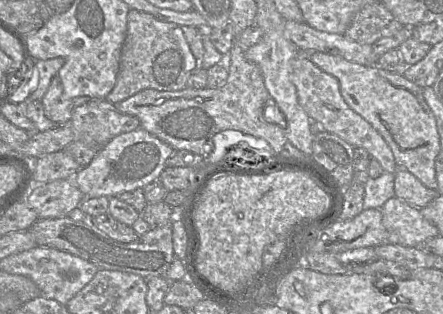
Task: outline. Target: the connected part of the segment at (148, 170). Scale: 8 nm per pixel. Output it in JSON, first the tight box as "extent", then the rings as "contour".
{"extent":[72,127,174,198],"contour":[[[139,127],[111,139],[72,180],[84,198],[114,197],[121,192],[142,189],[157,179],[174,151],[173,147]]]}

